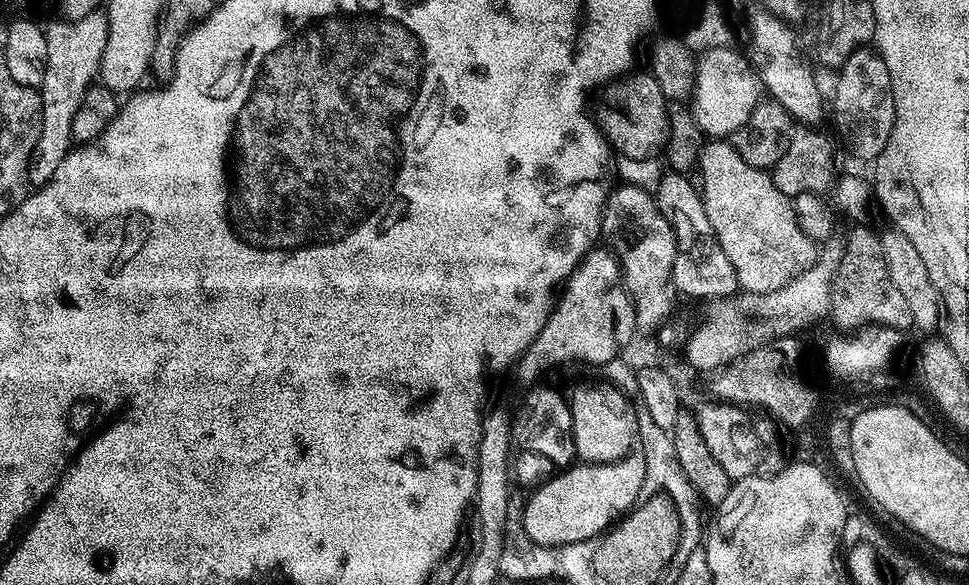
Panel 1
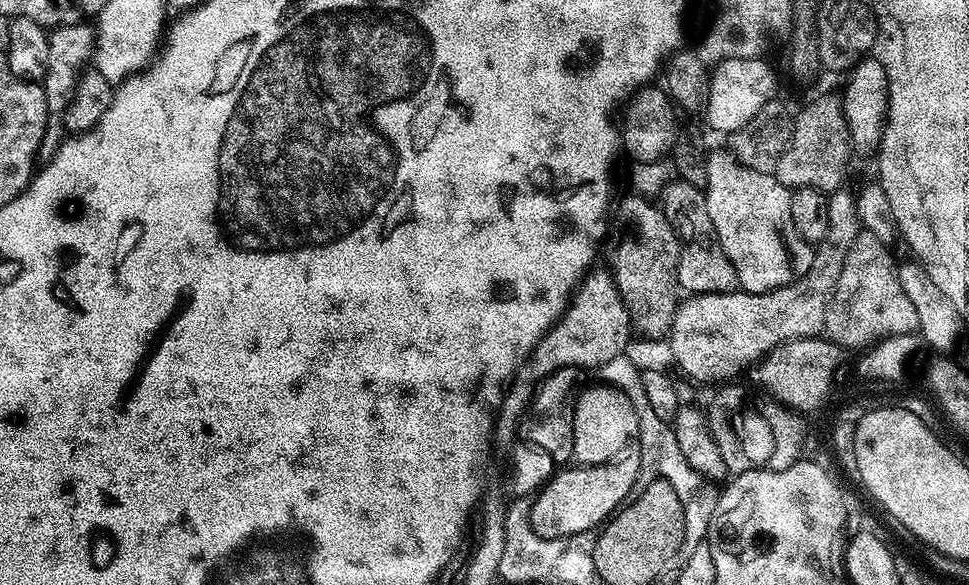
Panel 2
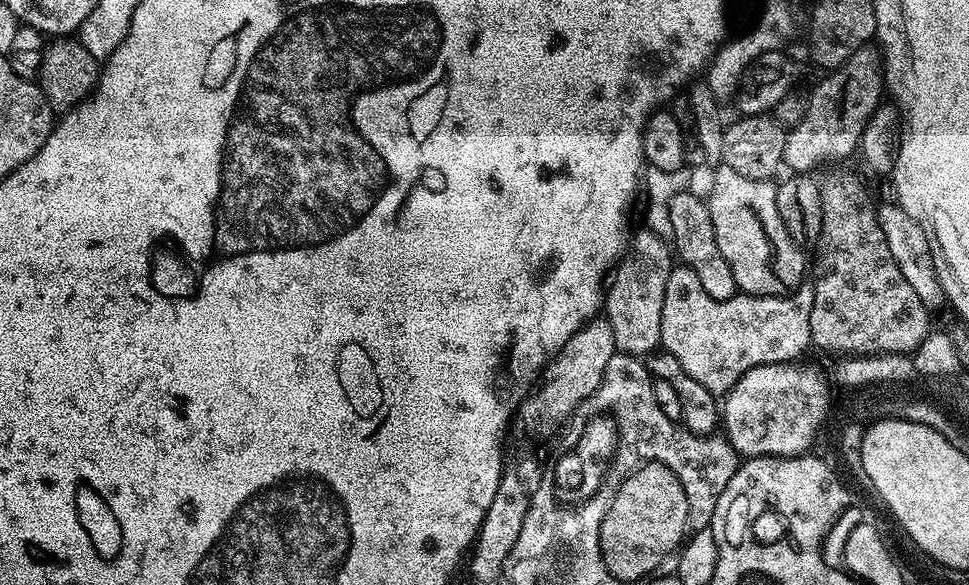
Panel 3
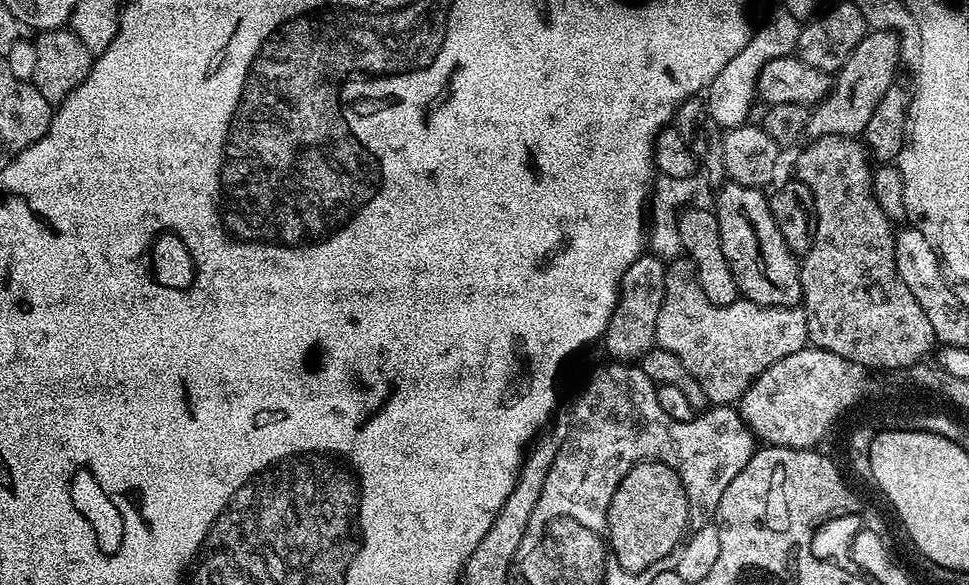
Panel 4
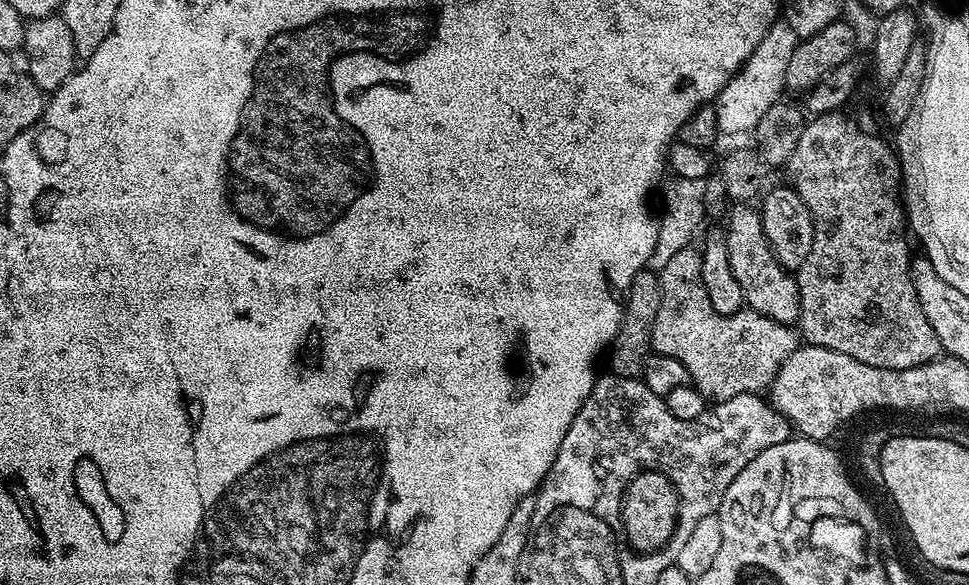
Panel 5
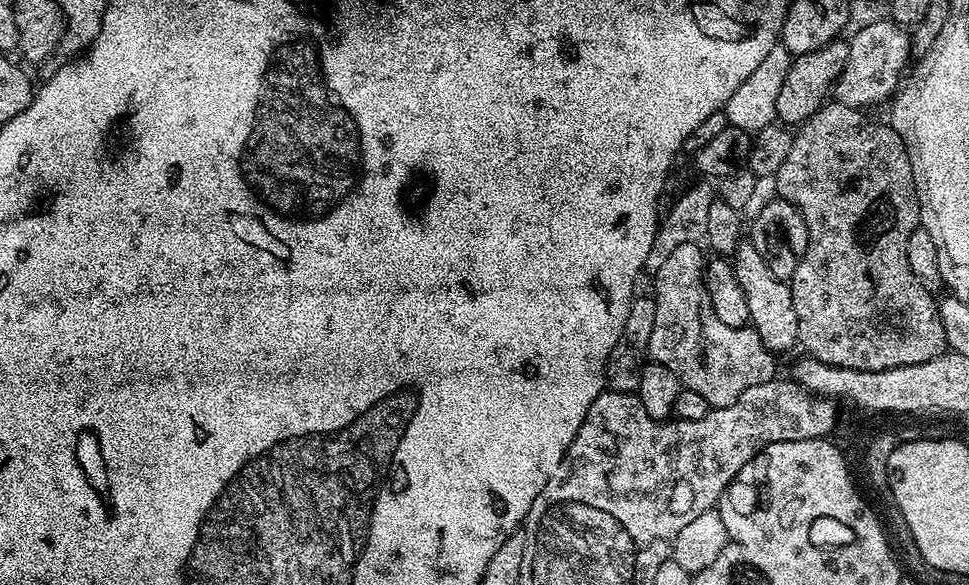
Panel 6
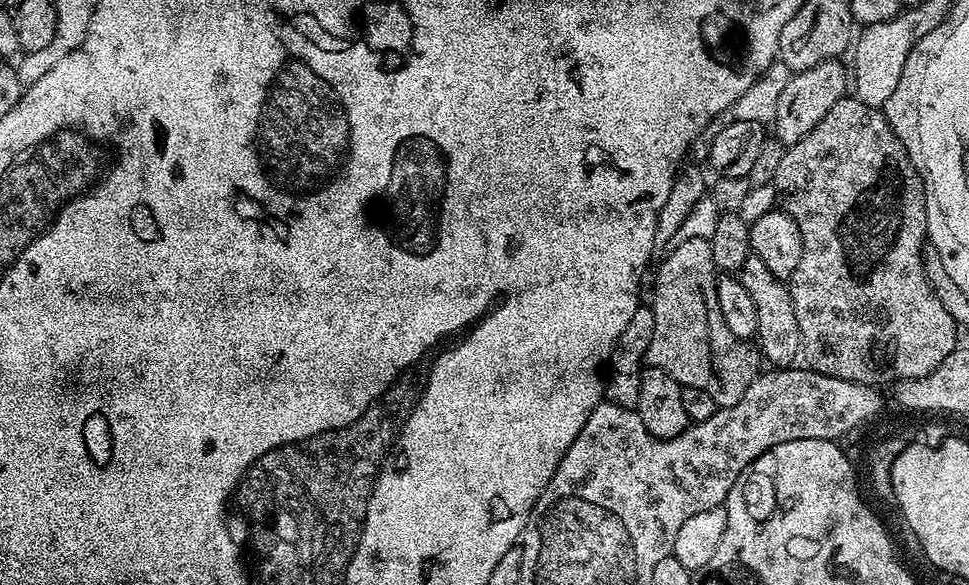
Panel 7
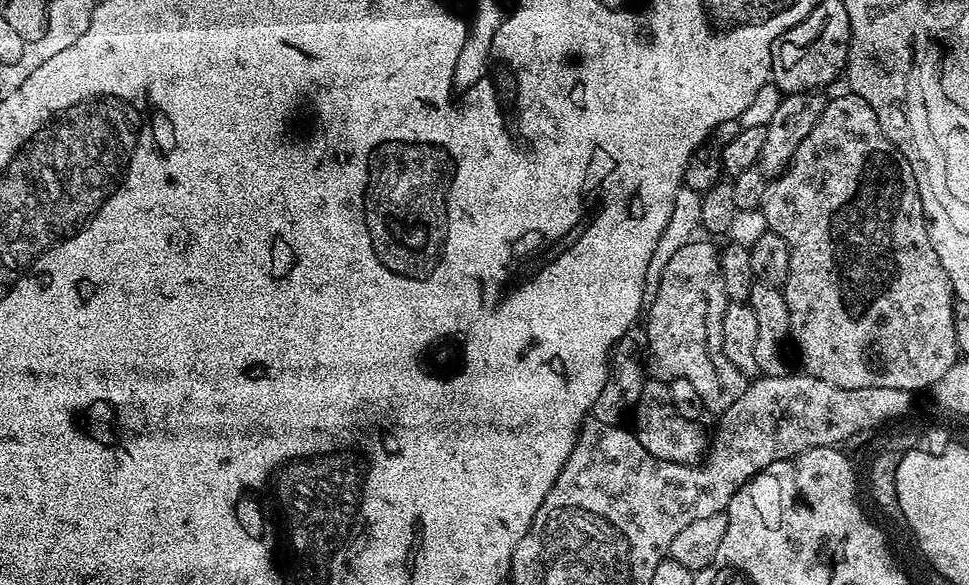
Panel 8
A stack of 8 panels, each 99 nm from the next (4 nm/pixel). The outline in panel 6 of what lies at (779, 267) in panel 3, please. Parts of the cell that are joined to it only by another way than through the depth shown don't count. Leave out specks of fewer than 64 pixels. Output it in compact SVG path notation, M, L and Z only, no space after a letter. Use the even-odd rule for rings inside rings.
M741 242L731 261L738 274L738 282L746 293L746 303L750 305L750 327L774 354L788 352L792 347L795 349L800 335L798 334L798 314L794 311L794 298L789 281L779 280L770 271L770 266L766 266L762 254L758 254L758 250L754 250L750 242Z

